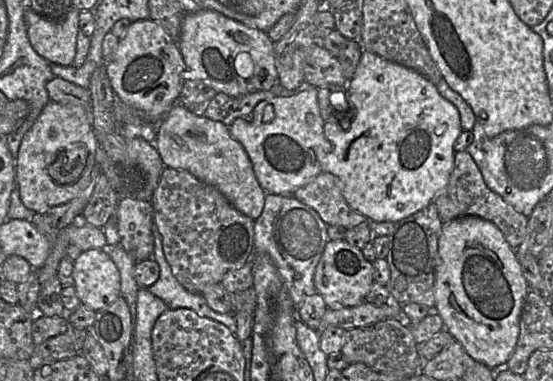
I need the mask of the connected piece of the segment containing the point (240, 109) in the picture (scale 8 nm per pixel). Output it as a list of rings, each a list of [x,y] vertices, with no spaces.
[[[276,83],[269,90],[259,90],[238,97],[217,93],[207,103],[205,116],[229,126],[237,118],[248,117],[260,101],[280,96],[291,96],[295,92]]]

